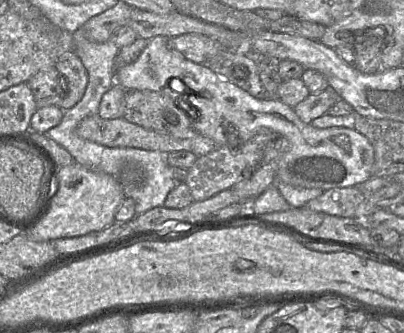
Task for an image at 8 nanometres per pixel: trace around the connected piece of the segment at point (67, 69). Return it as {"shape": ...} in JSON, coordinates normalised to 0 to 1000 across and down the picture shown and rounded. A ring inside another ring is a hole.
{"shape":[[[161,153],[136,186],[139,210],[166,246],[168,279],[161,294],[139,291],[161,324],[181,321],[205,291],[215,252],[218,216],[186,153]]]}

